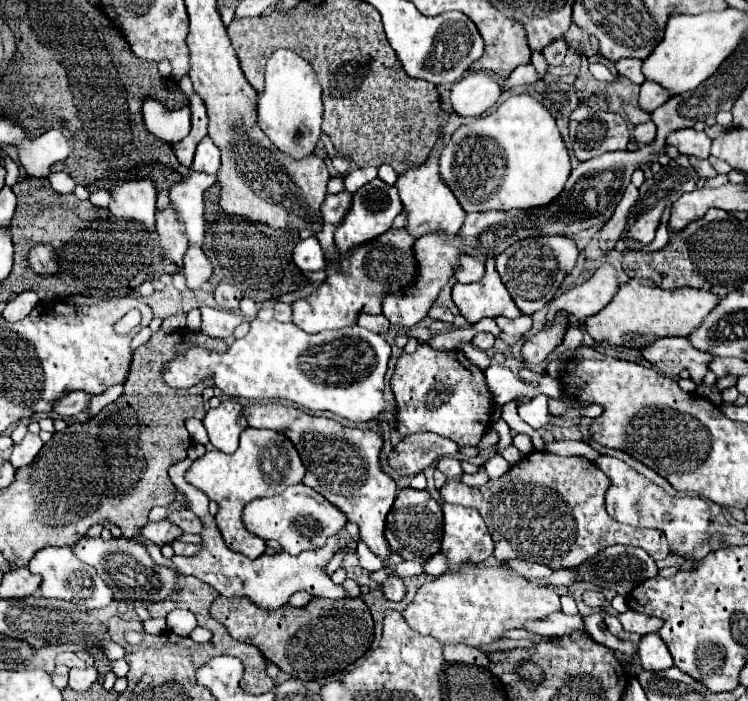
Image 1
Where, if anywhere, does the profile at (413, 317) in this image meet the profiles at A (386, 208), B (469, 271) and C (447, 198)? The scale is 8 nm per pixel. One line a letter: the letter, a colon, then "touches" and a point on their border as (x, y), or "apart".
A: apart
B: touches (457, 266)
C: touches (436, 232)

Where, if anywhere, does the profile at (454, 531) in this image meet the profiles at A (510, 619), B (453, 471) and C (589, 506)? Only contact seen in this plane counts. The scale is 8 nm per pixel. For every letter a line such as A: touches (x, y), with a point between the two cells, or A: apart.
A: touches (462, 565)
B: apart
C: touches (480, 516)

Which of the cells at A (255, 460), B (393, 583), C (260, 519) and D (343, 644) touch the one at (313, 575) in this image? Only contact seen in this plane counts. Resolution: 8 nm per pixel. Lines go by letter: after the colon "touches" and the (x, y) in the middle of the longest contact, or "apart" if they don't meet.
A: touches (229, 547)
B: apart
C: touches (310, 550)
D: touches (253, 603)

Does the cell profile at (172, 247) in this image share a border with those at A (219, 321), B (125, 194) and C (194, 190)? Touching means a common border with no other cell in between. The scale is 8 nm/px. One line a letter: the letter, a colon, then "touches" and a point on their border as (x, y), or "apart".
A: apart
B: touches (154, 218)
C: touches (180, 221)

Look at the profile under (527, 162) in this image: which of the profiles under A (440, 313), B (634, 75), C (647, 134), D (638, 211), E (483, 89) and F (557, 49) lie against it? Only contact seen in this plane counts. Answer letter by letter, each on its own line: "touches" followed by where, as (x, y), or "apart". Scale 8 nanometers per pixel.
A: apart
B: apart
C: apart
D: apart
E: touches (483, 114)
F: apart

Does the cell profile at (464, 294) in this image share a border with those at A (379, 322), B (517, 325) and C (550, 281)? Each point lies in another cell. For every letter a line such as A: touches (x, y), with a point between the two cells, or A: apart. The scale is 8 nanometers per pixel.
A: apart
B: touches (506, 317)
C: touches (505, 287)

